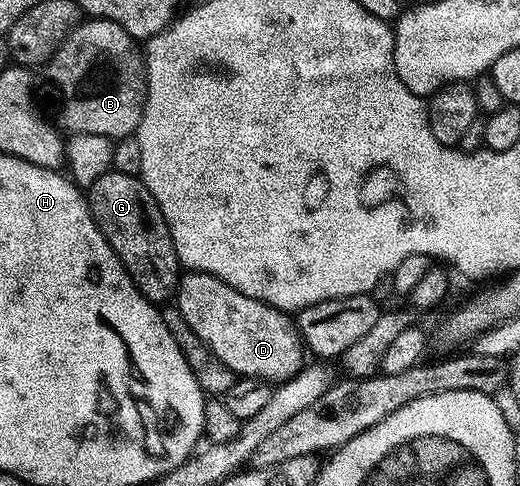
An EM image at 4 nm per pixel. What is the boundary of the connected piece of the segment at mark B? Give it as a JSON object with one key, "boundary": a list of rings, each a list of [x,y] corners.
{"boundary":[[[95,17],[85,18],[77,23],[72,32],[67,35],[60,48],[53,53],[46,64],[50,78],[56,82],[60,95],[64,98],[64,127],[65,132],[98,133],[98,137],[106,137],[113,141],[135,135],[138,125],[142,121],[144,102],[148,96],[148,73],[146,59],[138,48],[137,40],[122,25],[109,19]]]}

